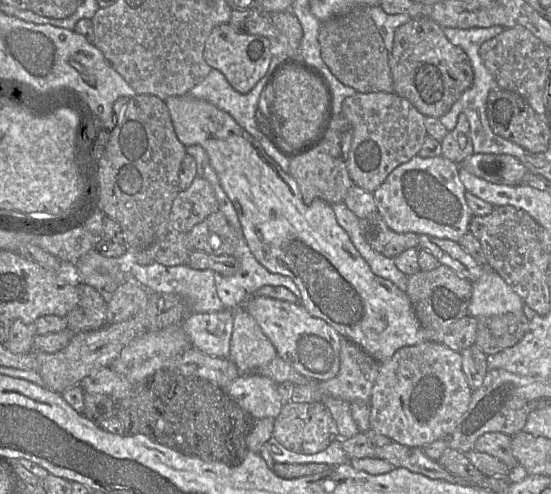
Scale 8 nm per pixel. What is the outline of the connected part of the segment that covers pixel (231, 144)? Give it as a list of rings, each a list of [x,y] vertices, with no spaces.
[[[188,94],[165,100],[177,138],[184,146],[200,145],[206,151],[219,183],[232,202],[246,243],[256,258],[271,273],[289,277],[301,293],[300,303],[307,312],[324,320],[341,337],[347,338],[378,362],[384,362],[404,346],[426,341],[406,292],[391,281],[375,275],[338,224],[332,205],[315,198],[306,204],[295,179],[284,172],[263,150],[259,142],[227,112],[212,103]]]

